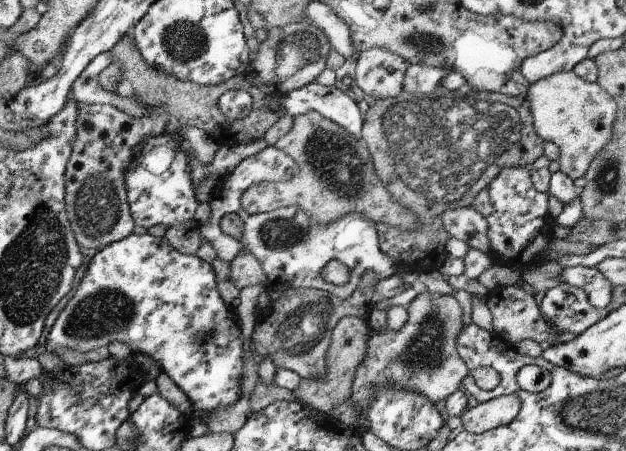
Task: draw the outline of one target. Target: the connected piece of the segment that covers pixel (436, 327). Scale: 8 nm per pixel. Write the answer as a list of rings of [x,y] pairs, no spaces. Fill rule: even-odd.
[[[424,290],[406,308],[409,318],[399,332],[385,331],[367,341],[367,352],[356,372],[350,398],[361,410],[359,424],[354,427],[360,435],[368,430],[366,416],[373,391],[396,385],[426,396],[436,404],[456,393],[470,374],[457,350],[463,311],[456,298]]]

